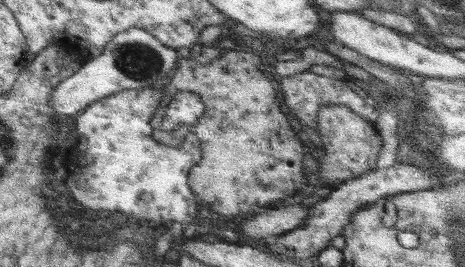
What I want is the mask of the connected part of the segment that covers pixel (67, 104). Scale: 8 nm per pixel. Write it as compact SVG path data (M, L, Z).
M133 26L119 32L108 44L107 51L98 58L88 60L80 72L75 72L54 91L51 107L59 113L80 114L93 102L123 90L162 86L176 68L183 52L164 46L154 35Z

